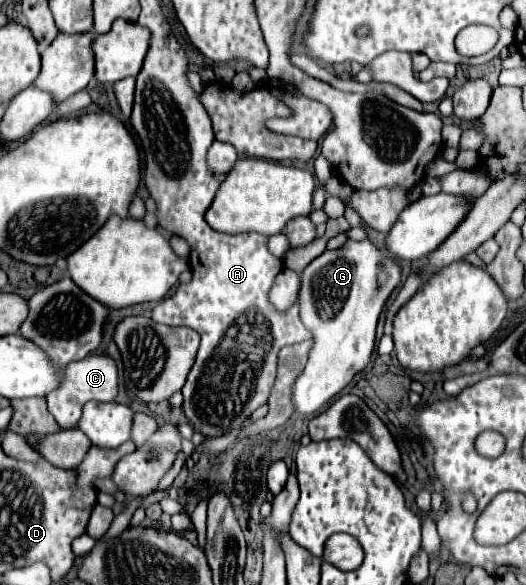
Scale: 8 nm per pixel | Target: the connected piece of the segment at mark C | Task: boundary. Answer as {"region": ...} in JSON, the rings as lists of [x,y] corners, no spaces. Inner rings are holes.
{"region":[[[87,355],[77,363],[69,363],[63,367],[61,387],[47,395],[49,413],[61,427],[73,427],[83,411],[87,401],[113,401],[117,397],[117,365],[107,355]]]}

